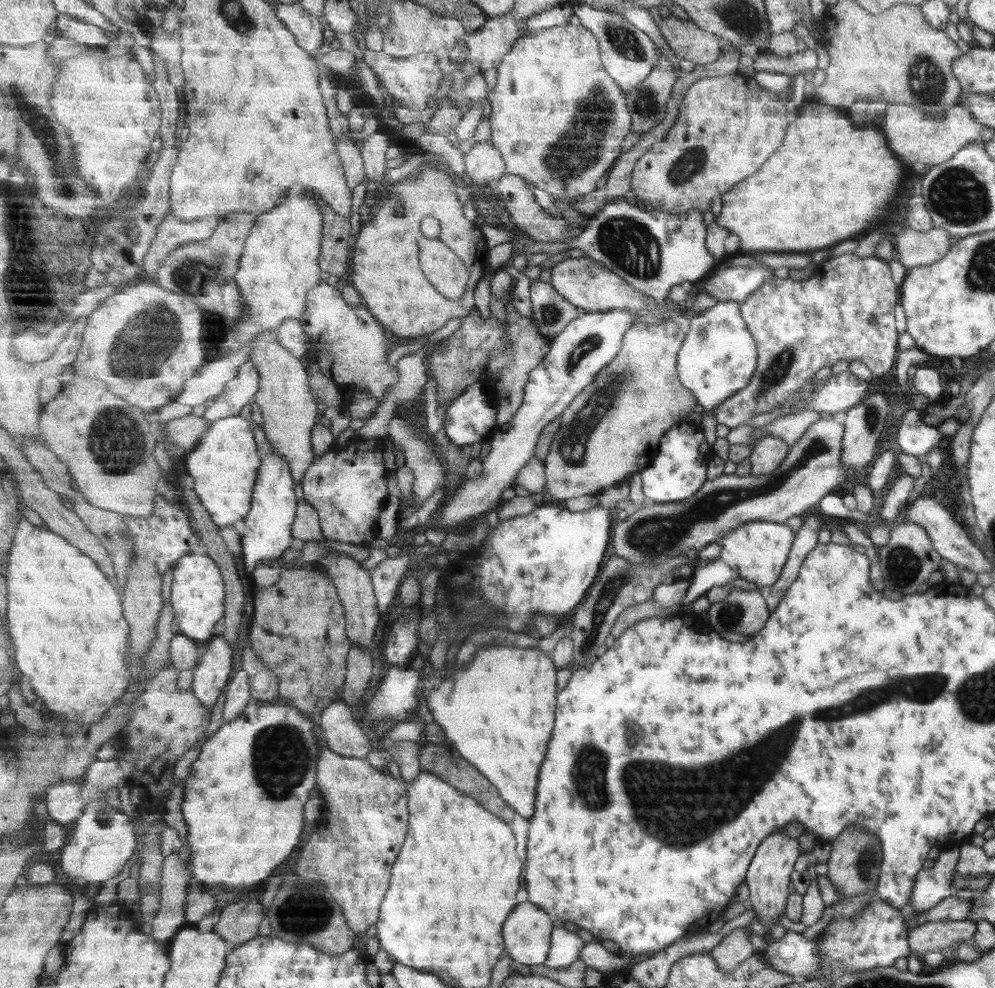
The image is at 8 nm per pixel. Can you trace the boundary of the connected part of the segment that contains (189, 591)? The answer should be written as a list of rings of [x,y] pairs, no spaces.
[[[189,553],[177,562],[173,570],[171,600],[176,630],[205,646],[213,638],[213,628],[226,616],[226,582],[217,563],[209,554]]]

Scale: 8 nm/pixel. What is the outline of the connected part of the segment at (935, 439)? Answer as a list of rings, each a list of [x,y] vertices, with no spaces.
[[[909,408],[901,414],[901,422],[895,430],[895,442],[901,453],[921,459],[937,445],[945,445],[946,441],[937,427],[921,424],[918,410]]]

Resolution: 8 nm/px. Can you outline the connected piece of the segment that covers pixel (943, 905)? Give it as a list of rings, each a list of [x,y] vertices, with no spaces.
[[[950,894],[947,898],[941,900],[935,906],[925,910],[925,914],[917,914],[904,918],[904,929],[925,924],[927,922],[937,922],[941,920],[959,920],[967,919],[971,912],[971,900],[969,898],[959,898]]]

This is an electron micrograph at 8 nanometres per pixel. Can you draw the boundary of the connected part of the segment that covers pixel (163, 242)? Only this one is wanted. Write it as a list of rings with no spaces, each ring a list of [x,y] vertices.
[[[170,209],[157,228],[157,236],[144,260],[144,270],[149,276],[157,275],[171,252],[185,243],[208,241],[215,235],[221,220],[221,216],[207,216],[205,219],[185,222]]]

